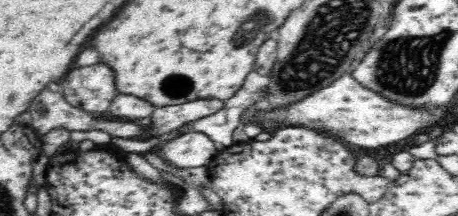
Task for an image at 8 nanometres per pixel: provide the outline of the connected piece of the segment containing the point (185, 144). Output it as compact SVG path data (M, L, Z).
M193 131L178 135L170 140L162 149L160 157L167 160L167 164L178 167L212 166L218 151L210 136Z

